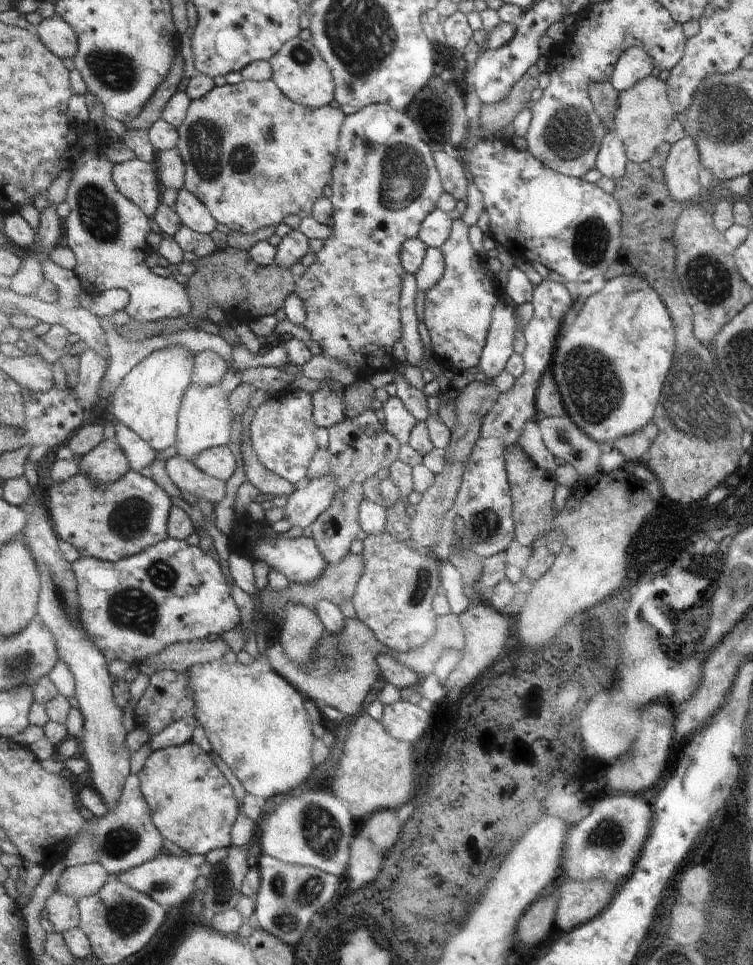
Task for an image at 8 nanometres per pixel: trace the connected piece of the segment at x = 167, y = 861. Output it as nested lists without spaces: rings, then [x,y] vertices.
[[[159,853],[151,860],[141,866],[135,867],[116,877],[119,882],[131,886],[133,890],[148,894],[155,902],[161,903],[161,906],[171,906],[177,908],[185,904],[187,900],[193,902],[192,896],[195,892],[195,882],[201,876],[201,866],[205,864],[205,855],[192,854],[163,854]]]

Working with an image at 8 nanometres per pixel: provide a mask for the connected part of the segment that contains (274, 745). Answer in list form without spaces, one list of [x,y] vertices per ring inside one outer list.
[[[265,655],[250,665],[238,662],[227,663],[222,660],[206,662],[201,665],[199,674],[195,670],[186,672],[193,690],[195,710],[193,711],[199,725],[196,727],[192,741],[203,750],[216,753],[231,770],[246,792],[257,798],[272,798],[275,795],[289,795],[303,788],[305,780],[313,772],[313,742],[315,736],[311,722],[305,711],[305,702],[299,689],[287,682],[273,670]]]

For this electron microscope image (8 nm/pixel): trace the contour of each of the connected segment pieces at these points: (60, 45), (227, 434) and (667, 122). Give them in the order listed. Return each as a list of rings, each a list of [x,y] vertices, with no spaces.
[[[55,15],[55,18],[42,20],[34,31],[38,37],[59,58],[71,58],[79,52],[78,36],[73,27],[67,24],[63,18]]]
[[[223,380],[215,386],[189,386],[182,401],[178,418],[177,444],[173,447],[175,454],[181,458],[193,461],[204,452],[215,447],[234,446],[237,426],[233,421],[233,408],[231,408],[231,395],[223,392]]]
[[[648,76],[637,82],[633,88],[619,91],[614,112],[614,130],[617,130],[619,138],[627,148],[629,161],[643,164],[657,156],[659,146],[665,142],[665,134],[673,127],[673,113],[674,108],[669,100],[666,81],[660,80],[658,76]]]

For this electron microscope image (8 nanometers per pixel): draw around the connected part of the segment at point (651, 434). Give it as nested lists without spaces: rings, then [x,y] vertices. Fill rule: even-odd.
[[[649,423],[645,430],[639,430],[639,432],[604,444],[604,452],[619,450],[625,456],[627,463],[647,459],[651,445],[655,442],[655,436],[657,436],[657,426]]]

